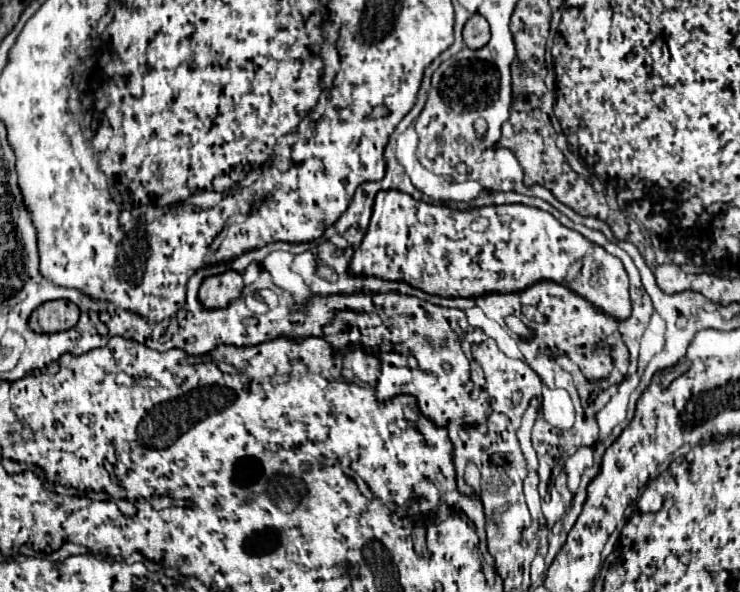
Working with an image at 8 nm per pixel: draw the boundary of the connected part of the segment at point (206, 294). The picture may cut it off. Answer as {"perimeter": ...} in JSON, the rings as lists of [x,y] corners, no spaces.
{"perimeter":[[[225,272],[219,276],[211,276],[201,284],[199,302],[203,308],[227,308],[231,300],[241,296],[243,278],[237,272]]]}

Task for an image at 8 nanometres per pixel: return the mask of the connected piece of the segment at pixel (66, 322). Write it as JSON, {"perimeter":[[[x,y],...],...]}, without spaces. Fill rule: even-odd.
{"perimeter":[[[53,300],[41,304],[29,316],[29,328],[37,334],[55,334],[75,328],[79,322],[79,308],[69,300]]]}

